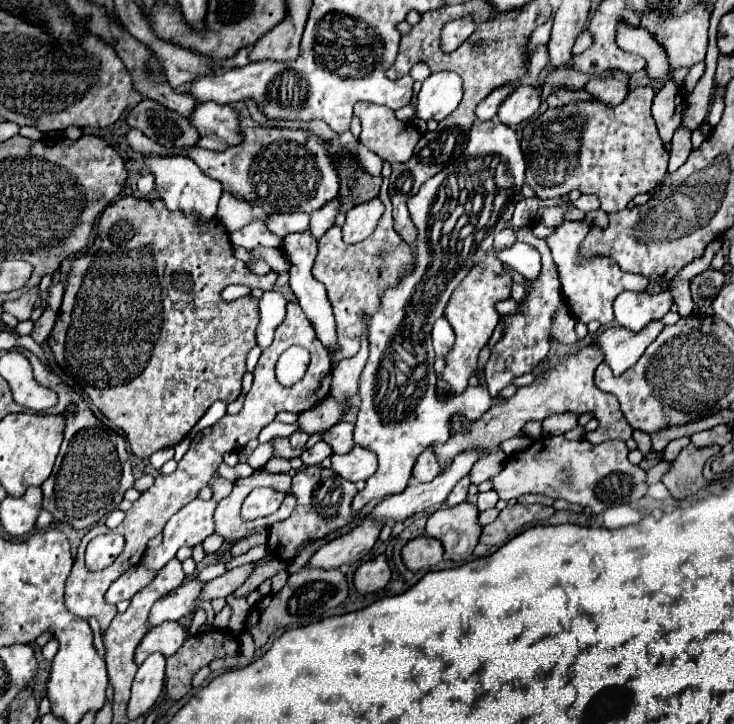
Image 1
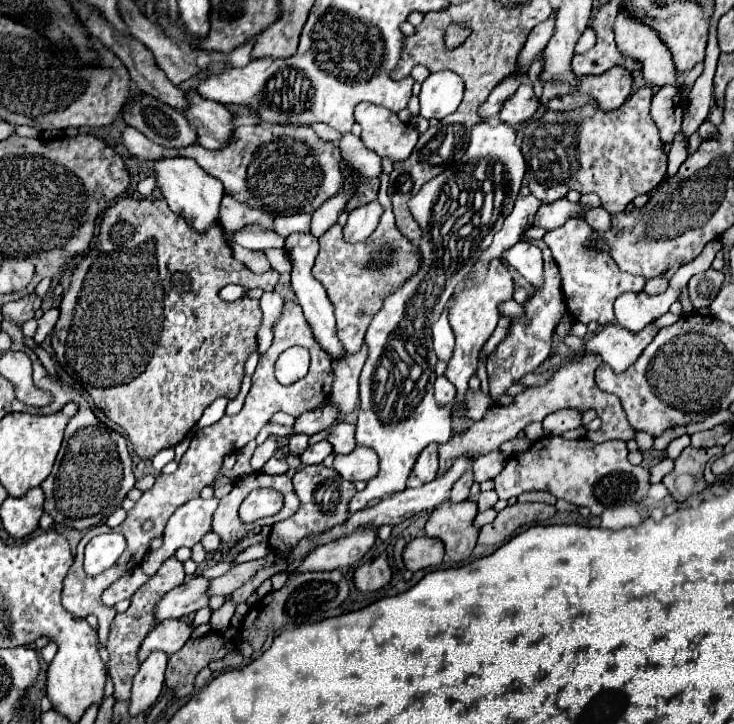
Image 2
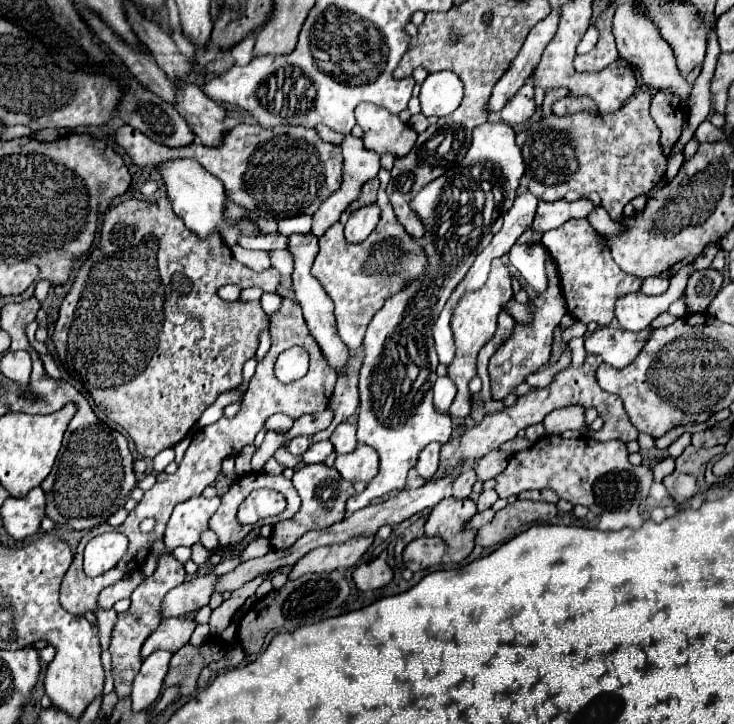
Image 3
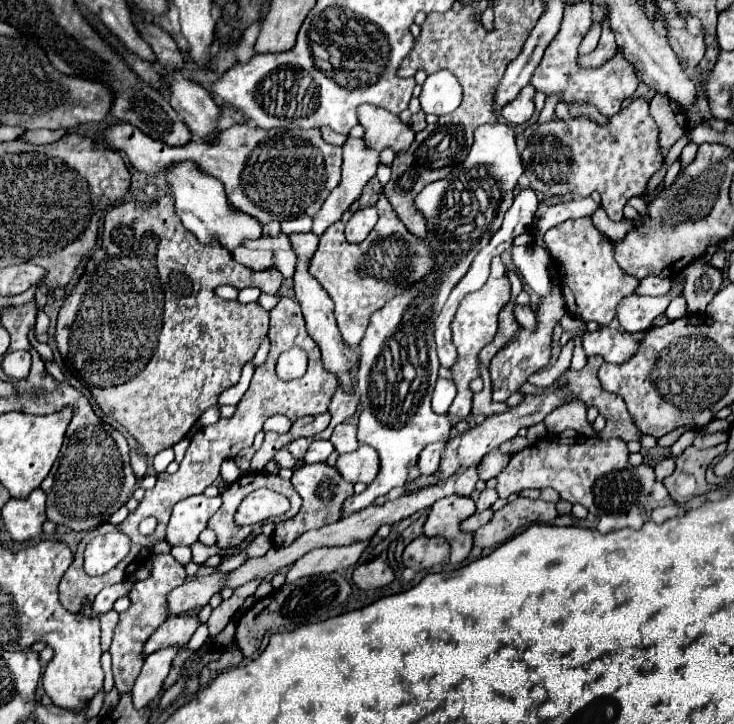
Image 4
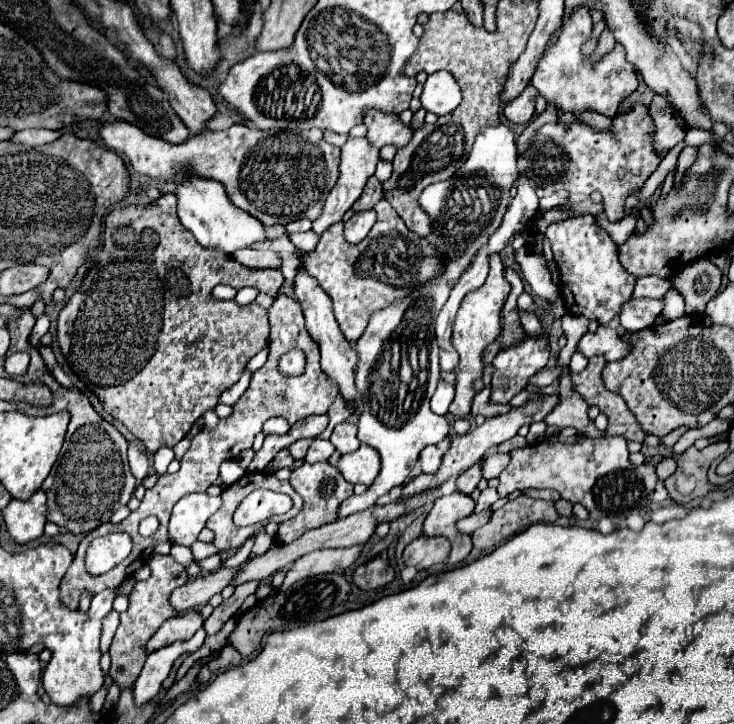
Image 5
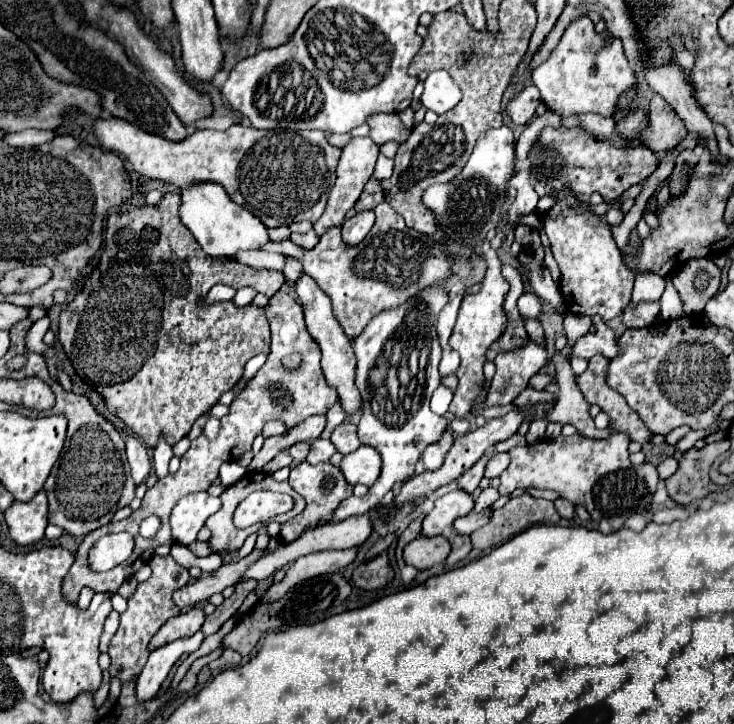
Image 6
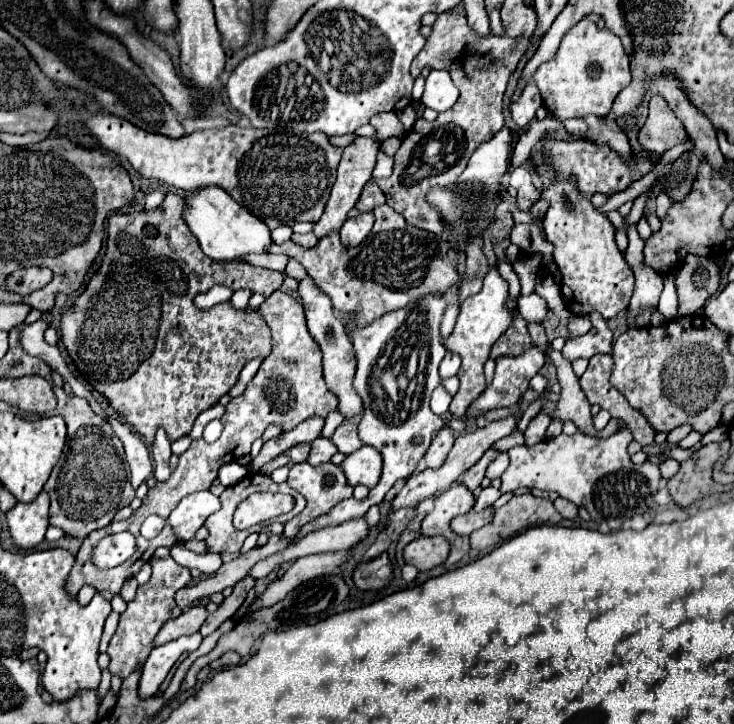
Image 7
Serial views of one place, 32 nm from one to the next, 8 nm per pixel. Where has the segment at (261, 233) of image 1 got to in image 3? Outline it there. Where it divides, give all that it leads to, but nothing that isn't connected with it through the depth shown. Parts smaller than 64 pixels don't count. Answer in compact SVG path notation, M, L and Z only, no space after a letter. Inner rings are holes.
M258 234L254 236L242 236L240 244L244 248L254 248L254 250L272 251L275 249L287 249L288 238L281 234Z

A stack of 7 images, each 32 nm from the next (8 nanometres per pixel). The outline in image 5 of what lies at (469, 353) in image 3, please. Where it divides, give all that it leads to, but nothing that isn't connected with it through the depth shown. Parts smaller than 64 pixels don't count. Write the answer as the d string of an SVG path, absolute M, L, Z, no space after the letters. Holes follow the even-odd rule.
M490 254L490 272L488 272L486 282L478 290L464 296L464 300L460 304L460 310L456 314L454 328L452 328L452 344L460 354L460 364L454 370L458 382L456 382L456 396L450 404L450 414L458 416L458 418L464 418L464 416L470 414L470 406L472 406L472 400L476 396L474 382L482 378L482 368L484 368L482 352L488 344L492 344L498 338L498 334L502 330L500 310L504 306L504 300L506 300L508 292L510 292L510 284L504 278L504 266L500 262L500 256Z

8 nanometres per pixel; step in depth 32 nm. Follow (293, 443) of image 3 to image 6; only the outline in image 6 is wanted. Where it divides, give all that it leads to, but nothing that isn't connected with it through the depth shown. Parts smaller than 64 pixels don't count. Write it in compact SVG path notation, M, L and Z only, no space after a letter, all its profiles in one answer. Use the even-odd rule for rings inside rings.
M298 442L298 444L290 446L290 450L288 450L288 452L290 452L290 456L292 456L294 464L300 464L300 462L304 462L304 460L306 460L308 450L310 450L310 442Z

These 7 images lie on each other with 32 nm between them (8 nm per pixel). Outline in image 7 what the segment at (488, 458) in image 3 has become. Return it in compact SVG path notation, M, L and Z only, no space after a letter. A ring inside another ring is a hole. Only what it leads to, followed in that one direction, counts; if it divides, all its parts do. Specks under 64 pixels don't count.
M502 452L502 454L498 454L496 456L496 460L492 460L490 462L490 466L488 466L488 470L486 470L486 476L490 478L490 480L494 480L494 478L500 478L502 474L504 474L504 470L508 468L508 456Z

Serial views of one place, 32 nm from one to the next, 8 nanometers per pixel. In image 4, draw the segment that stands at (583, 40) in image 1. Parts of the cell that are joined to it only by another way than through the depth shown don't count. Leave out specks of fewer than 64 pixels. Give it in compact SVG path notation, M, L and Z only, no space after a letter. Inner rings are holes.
M593 23L590 32L588 32L588 36L586 36L584 42L580 44L580 54L590 54L590 52L596 48L598 38L600 38L600 32L602 32L602 24Z

